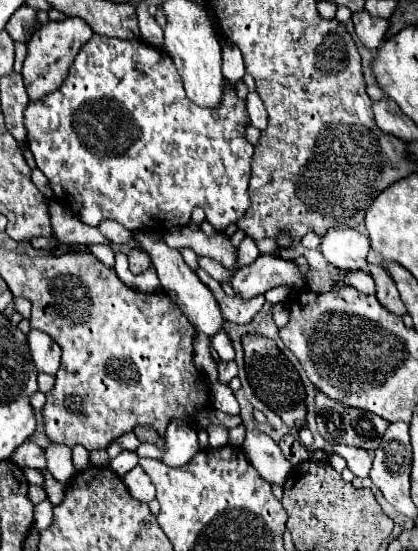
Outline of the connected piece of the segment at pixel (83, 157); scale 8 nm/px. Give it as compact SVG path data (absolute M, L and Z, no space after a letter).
M92 35L90 41L84 45L74 63L70 65L68 77L62 81L62 85L40 99L40 107L26 107L24 109L24 127L28 133L28 147L34 153L36 167L46 175L50 181L50 187L64 209L70 209L82 223L90 227L98 227L104 219L118 221L130 231L154 231L162 233L172 227L184 227L190 223L190 215L194 207L202 207L206 213L206 221L216 229L224 231L230 223L236 223L248 209L250 209L250 197L248 197L248 181L250 181L250 163L254 155L254 145L246 139L246 127L250 125L248 111L246 111L246 101L236 95L236 87L226 79L224 85L224 97L222 105L218 107L198 107L188 101L184 95L184 87L180 81L180 75L176 73L176 67L172 65L172 59L164 49L152 47L140 39L114 39L114 37L102 37L102 35Z

